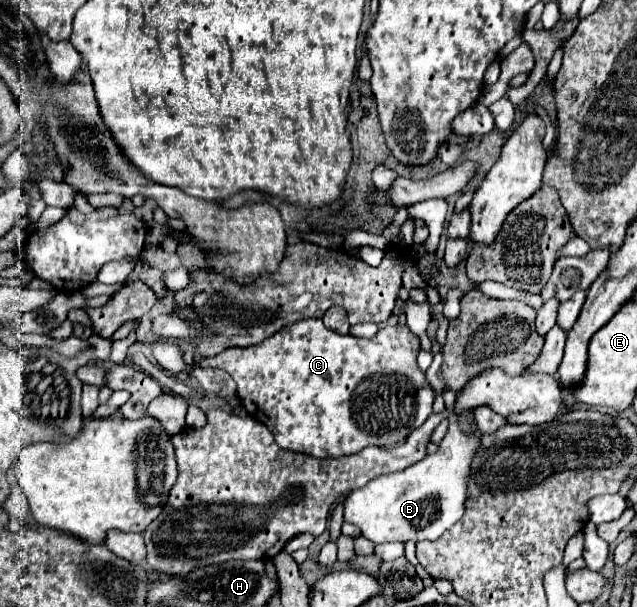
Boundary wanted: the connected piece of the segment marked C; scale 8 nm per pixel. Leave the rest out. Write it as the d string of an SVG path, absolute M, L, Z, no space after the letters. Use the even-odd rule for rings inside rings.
M319 317L301 319L259 345L233 347L215 357L201 359L201 367L227 371L237 383L237 395L243 399L251 417L263 421L279 447L313 455L317 459L341 457L361 451L363 447L391 447L405 441L411 429L417 429L431 415L435 391L417 367L419 339L403 325L387 325L373 339L341 335L323 325Z

